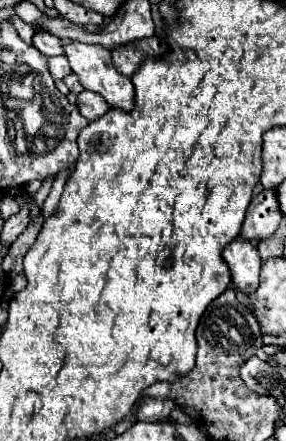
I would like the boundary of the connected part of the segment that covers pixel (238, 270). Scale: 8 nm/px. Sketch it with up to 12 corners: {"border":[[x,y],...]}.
{"border":[[238,235],[224,251],[232,283],[252,293],[260,283],[256,243]]}

